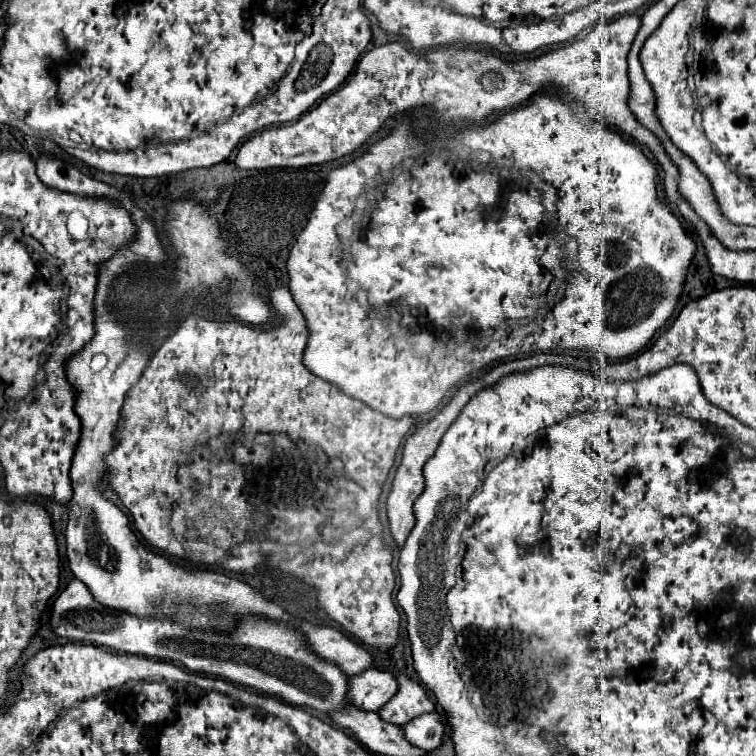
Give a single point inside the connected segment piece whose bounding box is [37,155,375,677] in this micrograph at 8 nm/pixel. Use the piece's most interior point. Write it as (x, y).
(103, 552)

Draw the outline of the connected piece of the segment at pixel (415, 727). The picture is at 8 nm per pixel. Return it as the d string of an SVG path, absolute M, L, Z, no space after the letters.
M437 711L421 715L421 717L415 717L407 725L403 725L405 739L409 743L413 743L415 747L427 751L427 753L435 751L437 747L443 745L445 729L447 729L447 725L441 721L441 715Z

